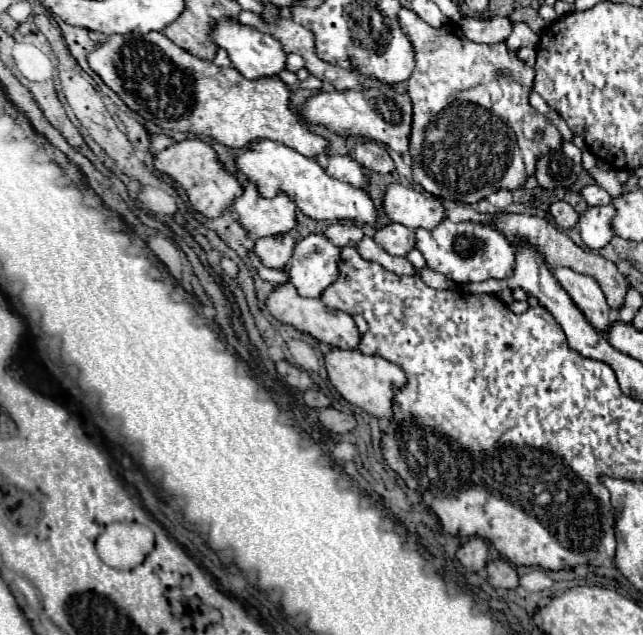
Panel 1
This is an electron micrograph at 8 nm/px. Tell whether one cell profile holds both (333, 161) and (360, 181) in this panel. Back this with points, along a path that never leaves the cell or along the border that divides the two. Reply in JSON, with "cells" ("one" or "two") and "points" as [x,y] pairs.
{"cells":"one","points":[[358,179]]}

